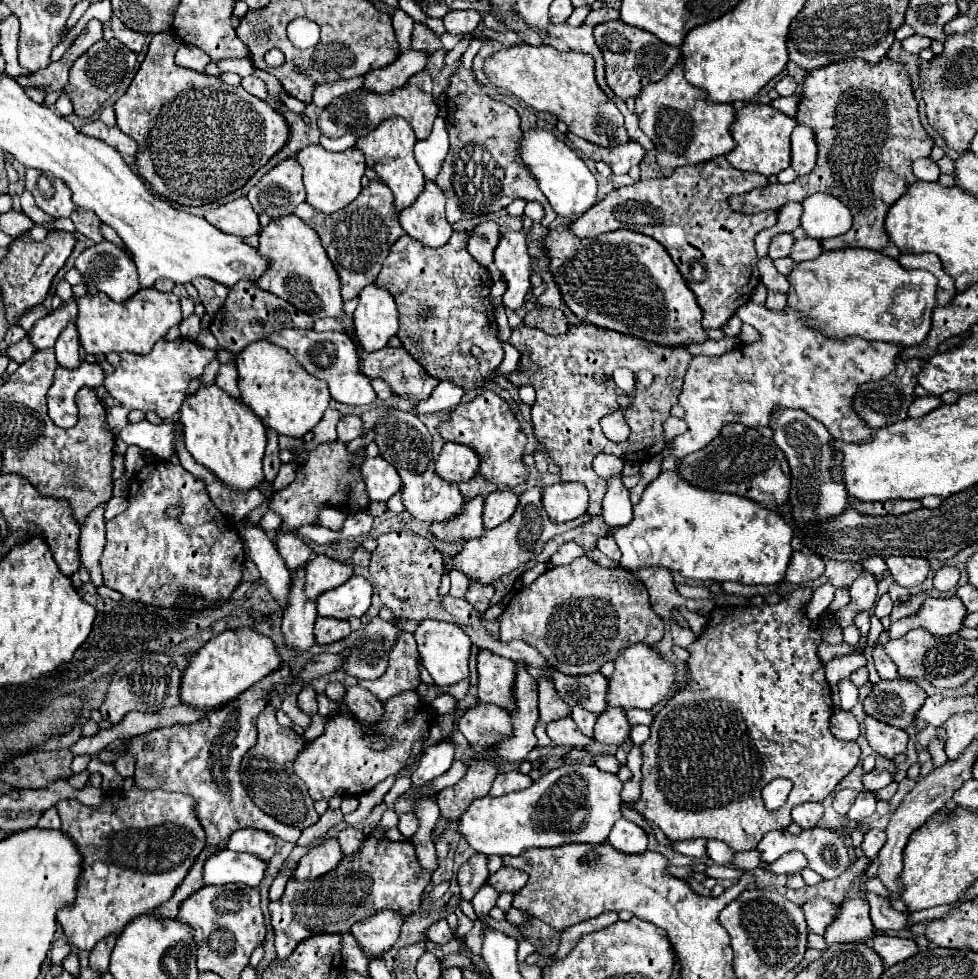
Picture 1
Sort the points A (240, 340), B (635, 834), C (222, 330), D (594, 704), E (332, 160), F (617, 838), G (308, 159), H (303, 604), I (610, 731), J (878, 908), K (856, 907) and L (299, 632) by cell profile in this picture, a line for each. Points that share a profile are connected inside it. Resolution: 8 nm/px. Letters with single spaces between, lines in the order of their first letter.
A C
B F
D
E G
H L
I
J
K

